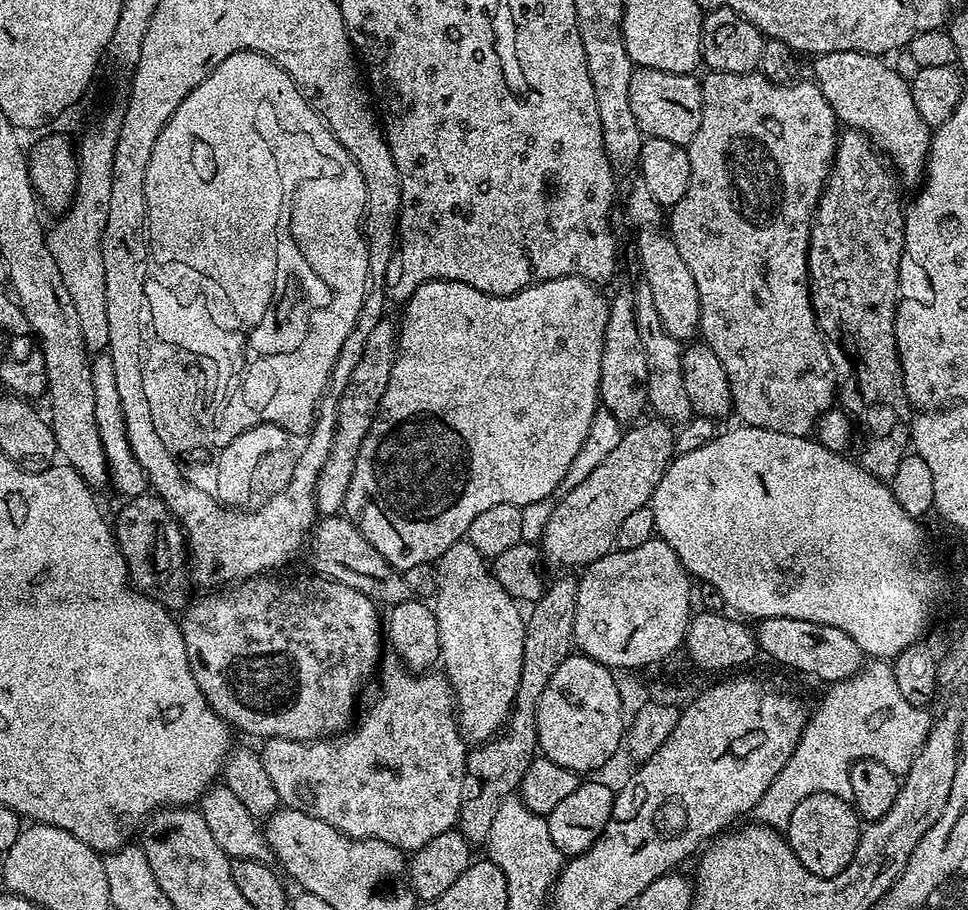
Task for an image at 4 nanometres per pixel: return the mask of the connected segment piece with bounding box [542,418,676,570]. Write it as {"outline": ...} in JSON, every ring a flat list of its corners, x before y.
{"outline":[[659,418,651,419,633,423,629,427,632,429,621,435,618,446,614,446,582,482,563,493,560,501,555,501,550,518,544,524,542,541,542,556,549,565,561,564,564,567,561,569,576,570,593,564,616,548,616,535,622,521,634,510,649,507,658,482,662,482,662,474,666,474,676,456,673,425]]}

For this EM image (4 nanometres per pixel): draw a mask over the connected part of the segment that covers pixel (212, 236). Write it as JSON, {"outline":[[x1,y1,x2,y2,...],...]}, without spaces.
{"outline":[[235,52,226,58,180,103,178,110,166,122,162,134,158,134,158,142,154,142,154,150,150,154,150,166,146,166,144,174,144,193,146,194,146,231,153,247,154,256,159,260,187,261,203,272,211,273,221,281,227,292,232,292,236,300,276,300,276,308,264,316,264,324,260,324,256,336,252,336,252,344,256,344,256,352,252,352,252,372,260,372,260,380,268,376,268,388,272,388,272,408,268,412,276,412,276,416,288,416,288,408,292,408,292,424,286,431,304,434,308,427,313,427,318,416,318,405,324,394,332,369,332,360,341,340,347,335,352,320,356,317,356,309,361,308,364,295,368,292,368,241,362,231,362,225,368,207,368,191,362,178,362,170,346,154,346,150,334,138,328,124,319,112,312,107,299,84,292,81,291,76,273,62,269,56,261,52]]}

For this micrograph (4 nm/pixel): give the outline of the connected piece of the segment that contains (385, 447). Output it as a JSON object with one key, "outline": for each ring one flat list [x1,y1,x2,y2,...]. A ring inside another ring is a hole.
{"outline":[[580,276,543,280,513,296,491,296,466,282,453,280,428,280,416,287,414,294,403,305,404,317,398,320,390,382,386,386,386,394,382,394,380,399,380,411,372,419,366,438,362,438,342,509,343,515,354,526,358,526,370,546,374,546,378,554,390,562,390,566,415,570,435,562,442,554,446,554,446,550,450,550,450,546,454,546,454,542,467,537,468,527,484,510,502,503,519,506,533,504,549,499,553,495,551,492,555,493,559,489,562,478,566,478,566,470,570,470,578,450,582,450,598,411,600,363,609,305,606,296,604,300,600,291,591,280,583,280]]}

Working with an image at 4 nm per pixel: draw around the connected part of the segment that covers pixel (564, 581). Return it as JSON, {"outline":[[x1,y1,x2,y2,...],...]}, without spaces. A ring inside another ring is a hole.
{"outline":[[572,574,560,575,564,576,545,587,543,594,531,605,532,613,527,613,524,621,522,678,518,682,518,694,508,721,492,739,477,743,468,753,458,831,473,846,487,845,494,817,498,815,498,806,502,806,502,802,519,789,520,780,537,755,536,707,542,698,542,690,550,686,554,670,558,670,564,659,574,652,574,606,580,581]]}

